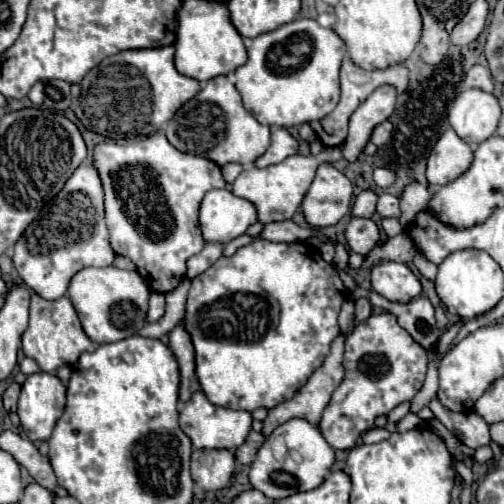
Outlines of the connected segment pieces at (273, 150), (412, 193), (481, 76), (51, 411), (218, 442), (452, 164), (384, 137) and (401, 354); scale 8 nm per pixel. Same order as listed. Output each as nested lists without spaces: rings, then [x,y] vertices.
[[[273,128],[271,132],[271,146],[267,148],[267,152],[257,158],[255,166],[271,166],[271,164],[277,164],[281,160],[285,160],[287,156],[291,154],[297,154],[299,150],[299,142],[289,134],[289,130],[285,128]]]
[[[411,182],[411,184],[405,188],[405,192],[403,192],[403,196],[401,196],[401,212],[403,212],[403,214],[401,214],[401,218],[399,218],[403,230],[407,230],[407,226],[409,226],[411,220],[415,218],[415,214],[419,214],[421,210],[427,208],[427,202],[429,202],[431,194],[433,194],[433,188],[431,188],[431,186],[425,188],[425,186],[417,184],[417,182]]]
[[[473,66],[465,74],[463,82],[465,82],[467,88],[479,88],[479,90],[485,90],[485,92],[493,92],[493,78],[491,78],[489,68],[485,68],[485,66]]]
[[[35,372],[27,376],[21,388],[17,414],[23,434],[31,442],[51,438],[57,420],[65,412],[65,390],[65,384],[55,374]]]
[[[199,390],[191,396],[191,400],[181,408],[179,412],[179,426],[181,430],[191,438],[195,448],[227,448],[227,450],[237,450],[249,430],[251,430],[253,416],[247,410],[231,410],[231,408],[221,408],[215,406],[207,400],[207,396]]]
[[[451,128],[433,146],[427,160],[427,180],[431,186],[445,186],[459,178],[473,162],[473,150]]]
[[[385,120],[385,122],[381,122],[381,124],[375,126],[375,130],[373,130],[373,134],[371,134],[371,142],[373,142],[375,146],[383,146],[383,144],[389,142],[391,132],[393,132],[393,126],[391,126],[389,120]]]
[[[373,314],[369,320],[357,324],[345,340],[343,382],[335,388],[321,418],[319,428],[325,440],[339,450],[353,448],[361,434],[373,428],[377,416],[387,416],[395,406],[409,402],[421,390],[427,362],[427,352],[413,342],[393,314]]]

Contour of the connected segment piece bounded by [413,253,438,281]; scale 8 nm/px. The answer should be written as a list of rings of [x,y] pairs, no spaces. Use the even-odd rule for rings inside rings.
[[[416,253],[414,255],[413,264],[422,276],[432,281],[435,279],[438,272],[438,266],[427,260],[421,253]]]

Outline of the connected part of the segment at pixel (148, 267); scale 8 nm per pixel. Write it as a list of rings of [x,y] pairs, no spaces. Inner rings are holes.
[[[161,132],[139,138],[131,144],[97,144],[93,160],[95,168],[99,170],[99,176],[103,178],[105,218],[115,254],[127,256],[137,266],[137,272],[153,292],[167,294],[175,290],[185,278],[187,258],[201,252],[207,244],[197,222],[199,204],[209,190],[227,186],[221,176],[221,168],[207,158],[179,152],[175,146],[169,144],[165,134]]]

